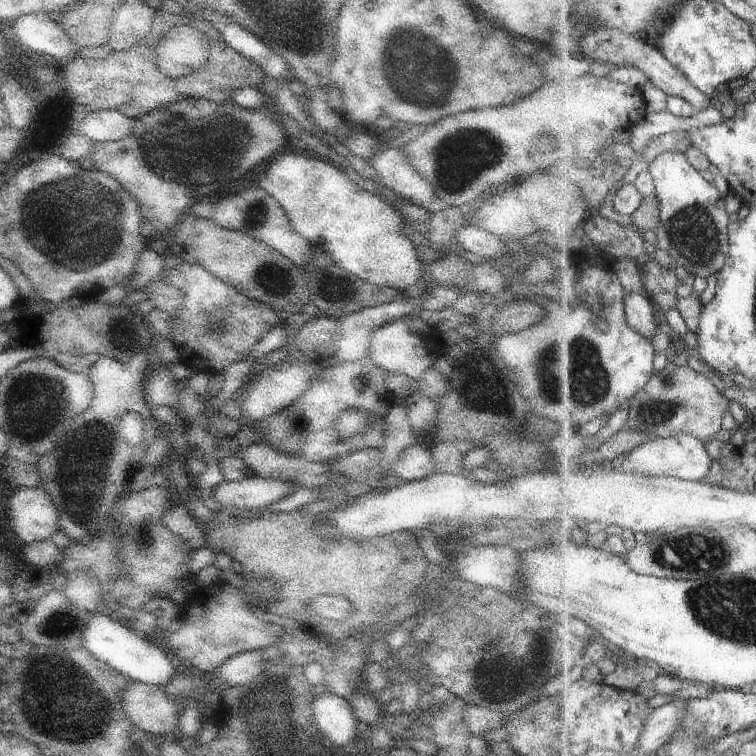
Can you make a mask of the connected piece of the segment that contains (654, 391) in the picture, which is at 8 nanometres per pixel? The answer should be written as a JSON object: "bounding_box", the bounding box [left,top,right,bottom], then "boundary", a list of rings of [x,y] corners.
{"bounding_box":[624,336,732,442],"boundary":[[[672,336],[670,346],[664,352],[669,358],[667,365],[630,401],[632,412],[624,427],[644,432],[648,441],[689,434],[710,442],[725,428],[725,418],[730,412],[732,400],[725,398],[717,388],[718,384],[714,384],[707,375],[674,362],[684,349],[682,342]]]}

